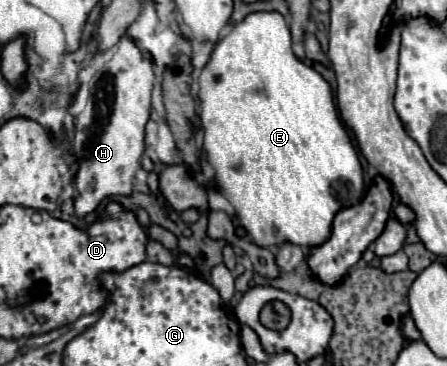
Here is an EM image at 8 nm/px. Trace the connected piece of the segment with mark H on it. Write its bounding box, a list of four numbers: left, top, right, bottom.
[73,36,155,218]

